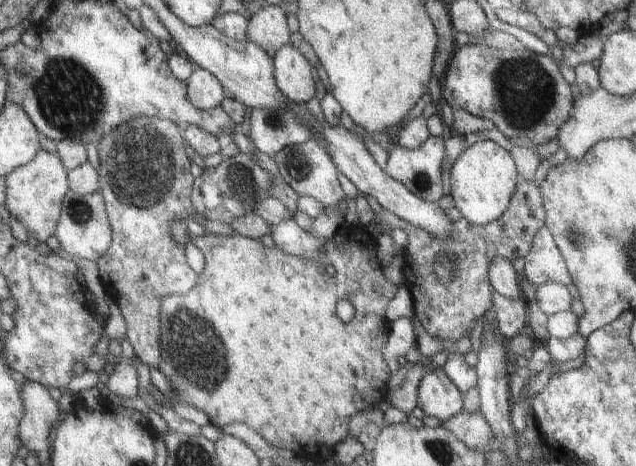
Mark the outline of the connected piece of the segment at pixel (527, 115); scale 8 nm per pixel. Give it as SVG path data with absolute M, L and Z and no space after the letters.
M459 46L442 79L442 98L453 109L493 121L513 141L536 147L556 137L559 127L573 113L574 99L557 61L525 48Z

